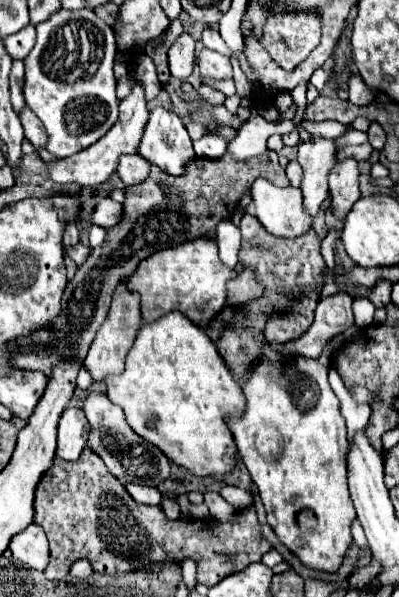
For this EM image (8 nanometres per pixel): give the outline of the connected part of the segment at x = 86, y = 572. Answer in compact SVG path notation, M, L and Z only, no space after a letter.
M86 559L76 561L70 568L70 575L81 580L88 580L93 573L90 562Z

